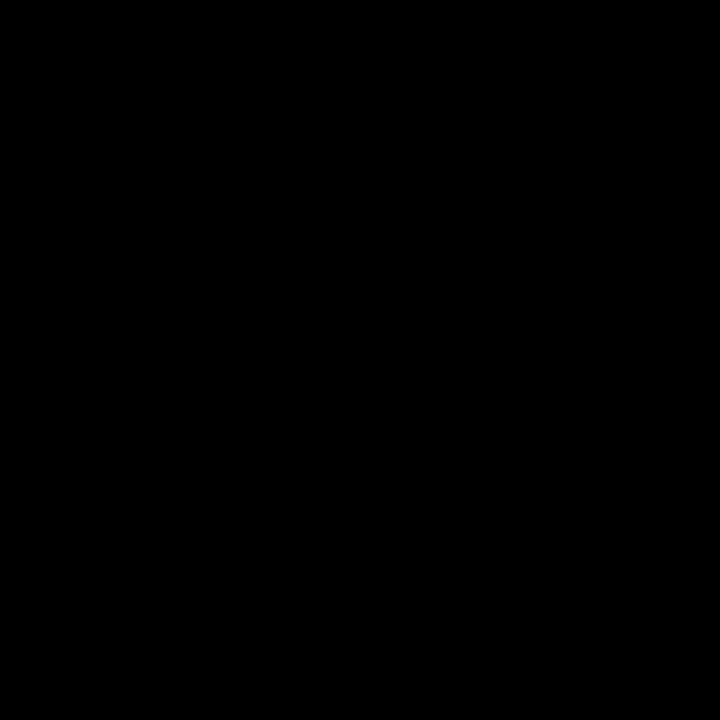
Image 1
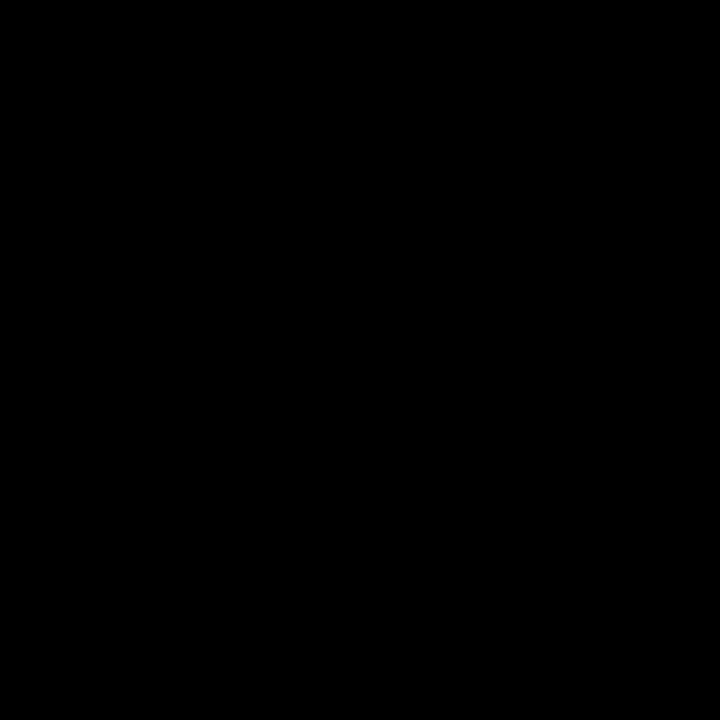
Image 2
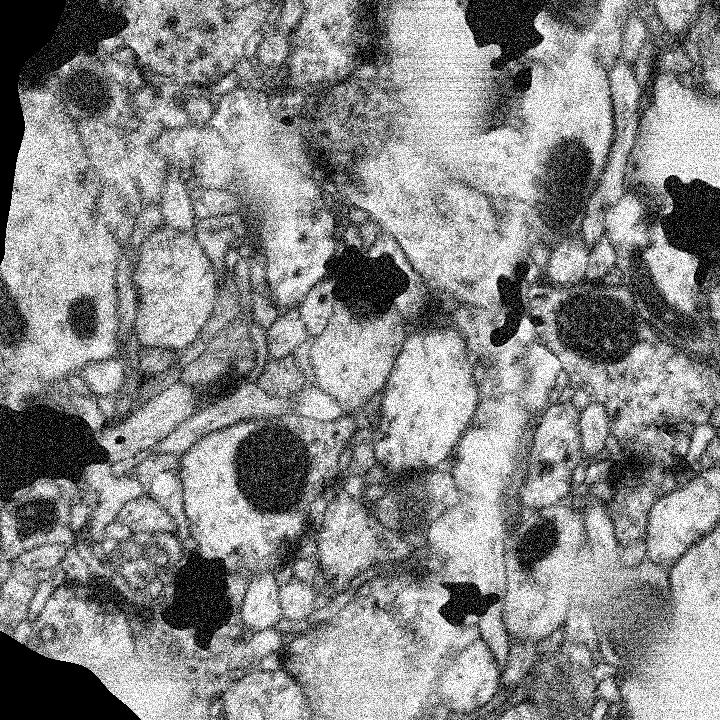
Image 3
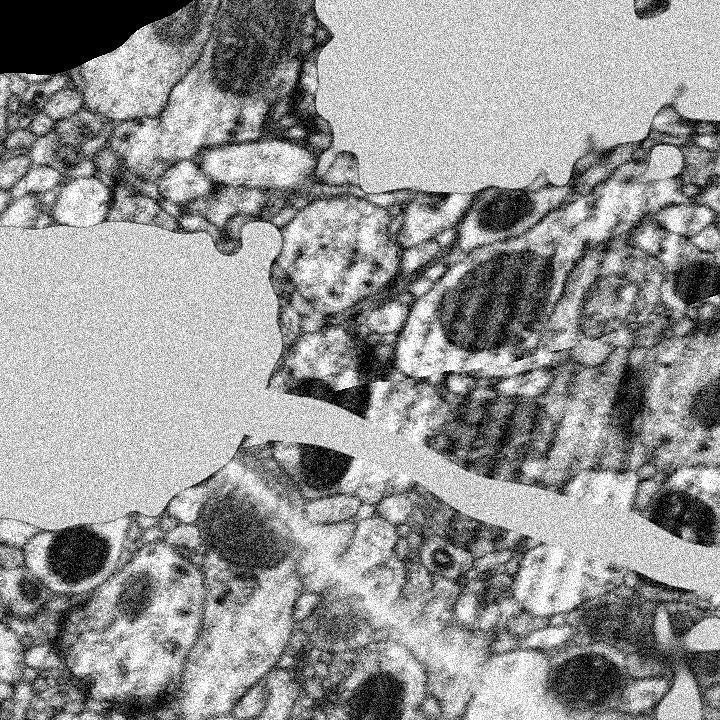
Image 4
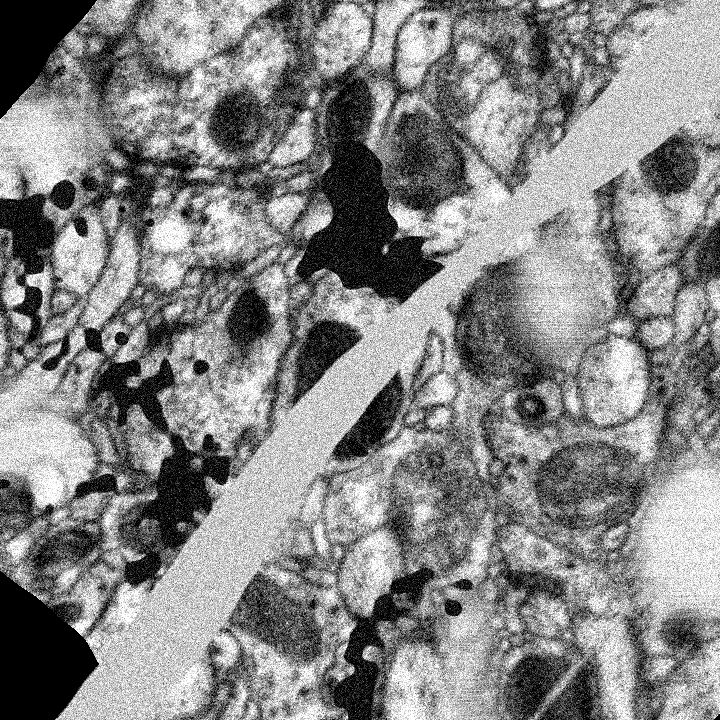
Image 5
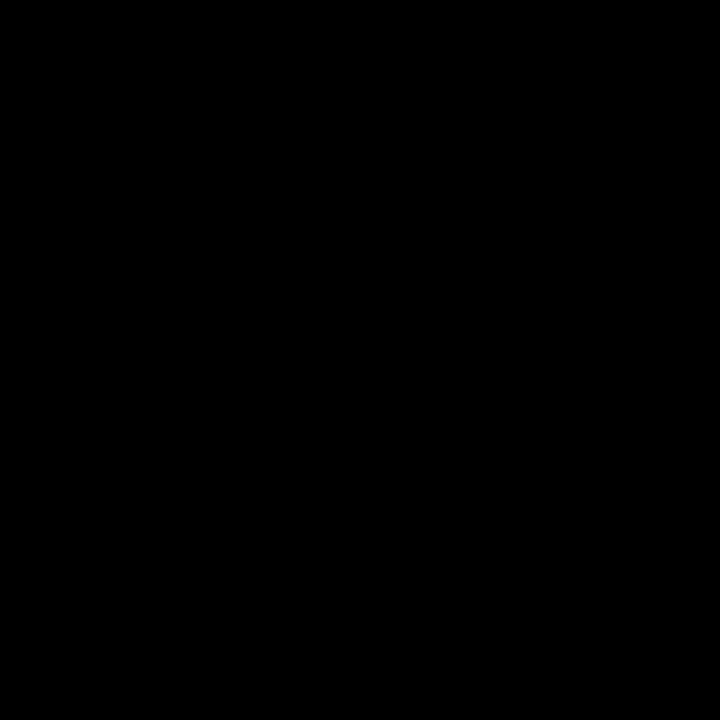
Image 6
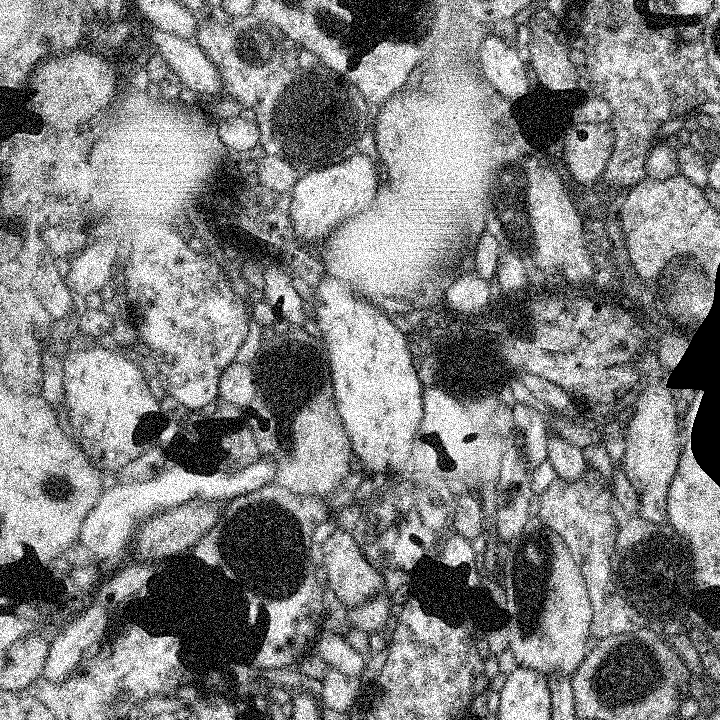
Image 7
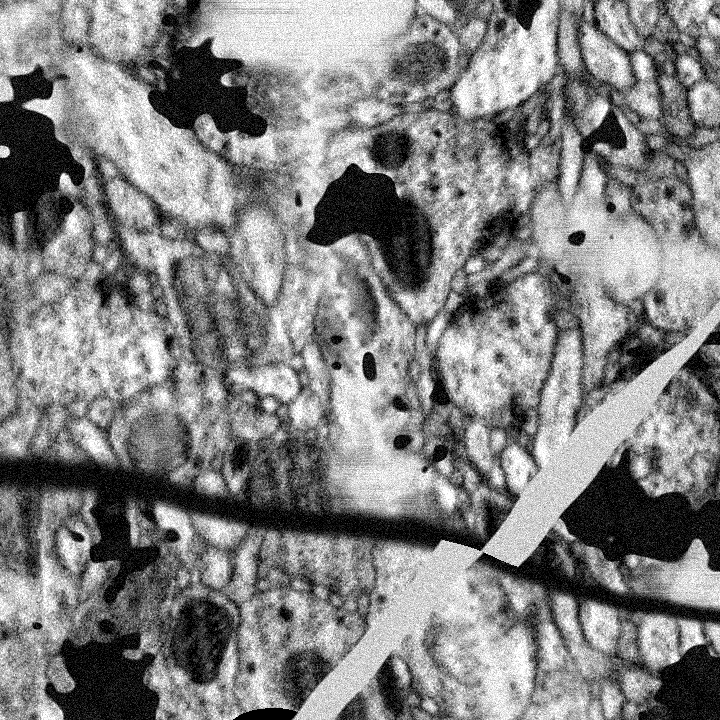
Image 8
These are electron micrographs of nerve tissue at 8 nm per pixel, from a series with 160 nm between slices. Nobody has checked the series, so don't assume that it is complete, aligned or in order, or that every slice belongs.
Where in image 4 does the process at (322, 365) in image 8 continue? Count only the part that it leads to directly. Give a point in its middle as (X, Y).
(337, 506)

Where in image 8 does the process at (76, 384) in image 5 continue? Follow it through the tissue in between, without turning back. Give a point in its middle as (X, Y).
(549, 215)

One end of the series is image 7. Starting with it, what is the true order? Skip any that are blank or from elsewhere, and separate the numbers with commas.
7, 3, 4, 8, 5

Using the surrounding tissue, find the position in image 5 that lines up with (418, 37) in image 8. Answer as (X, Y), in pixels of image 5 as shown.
(110, 542)

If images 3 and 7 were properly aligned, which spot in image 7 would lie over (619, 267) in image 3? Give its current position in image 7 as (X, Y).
(520, 256)

